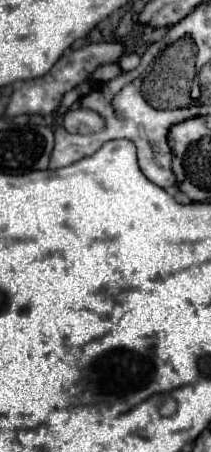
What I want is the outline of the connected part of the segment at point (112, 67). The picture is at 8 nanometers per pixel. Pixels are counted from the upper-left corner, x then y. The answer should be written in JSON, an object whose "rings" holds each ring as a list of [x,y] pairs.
{"rings":[[[109,63],[109,65],[101,65],[91,77],[93,77],[95,81],[99,81],[99,83],[107,83],[107,81],[119,77],[121,73],[123,73],[123,71],[121,71],[121,67],[119,67],[117,63]]]}

